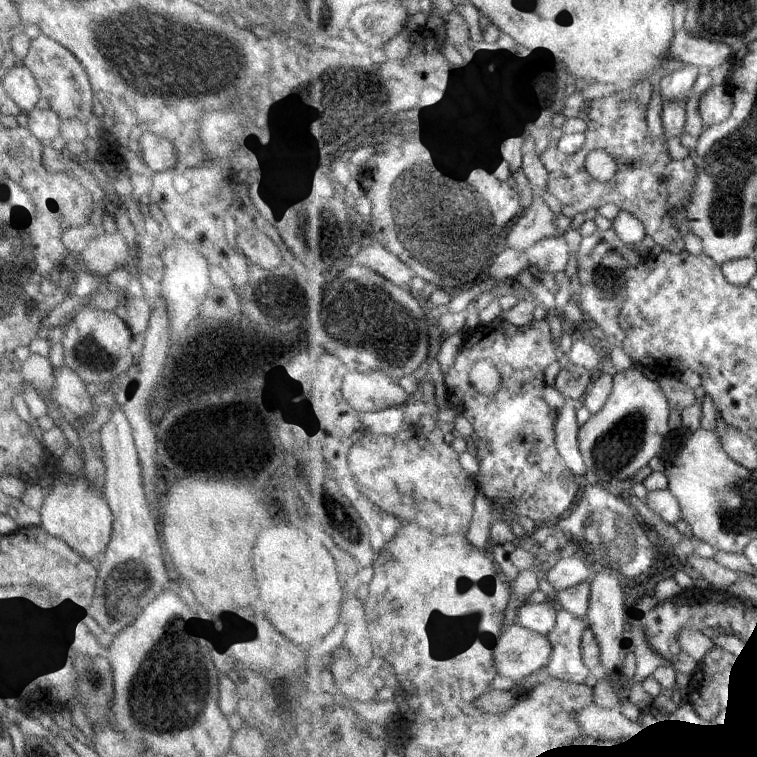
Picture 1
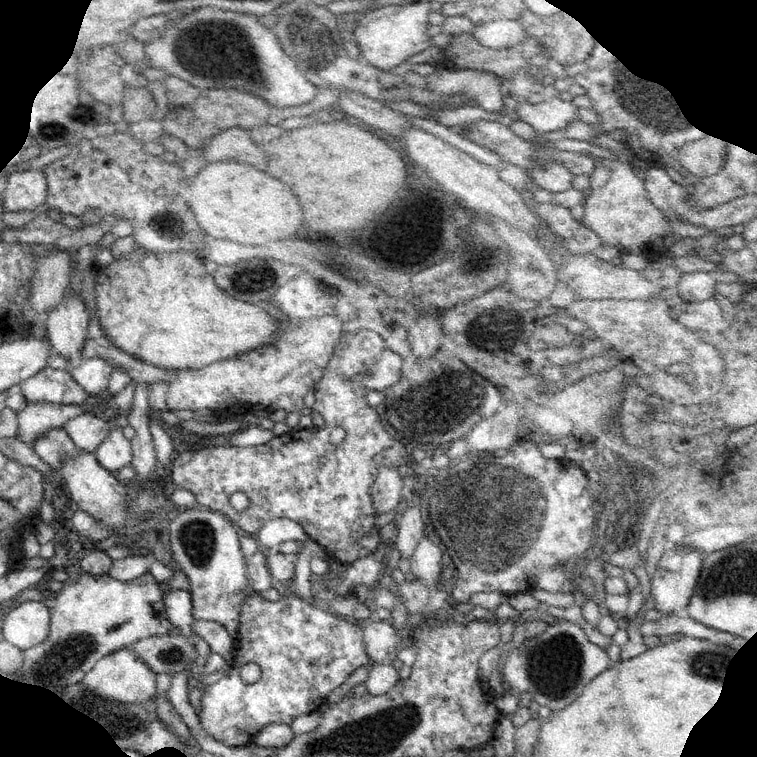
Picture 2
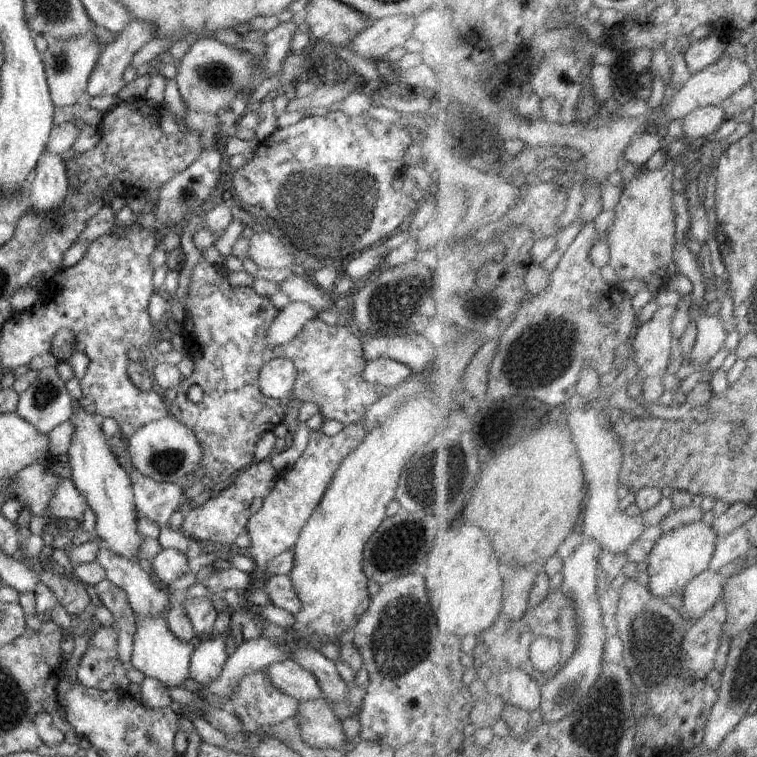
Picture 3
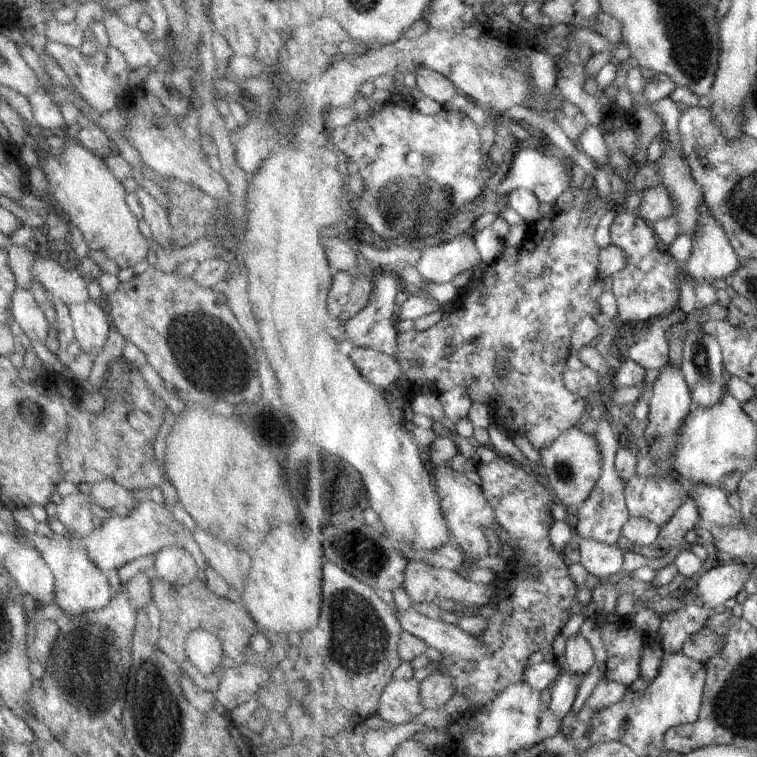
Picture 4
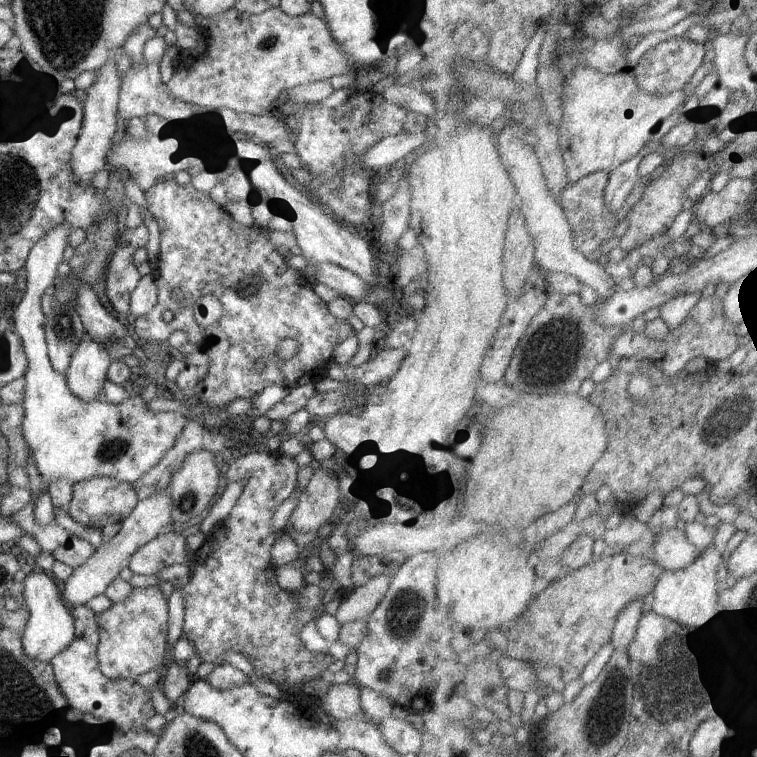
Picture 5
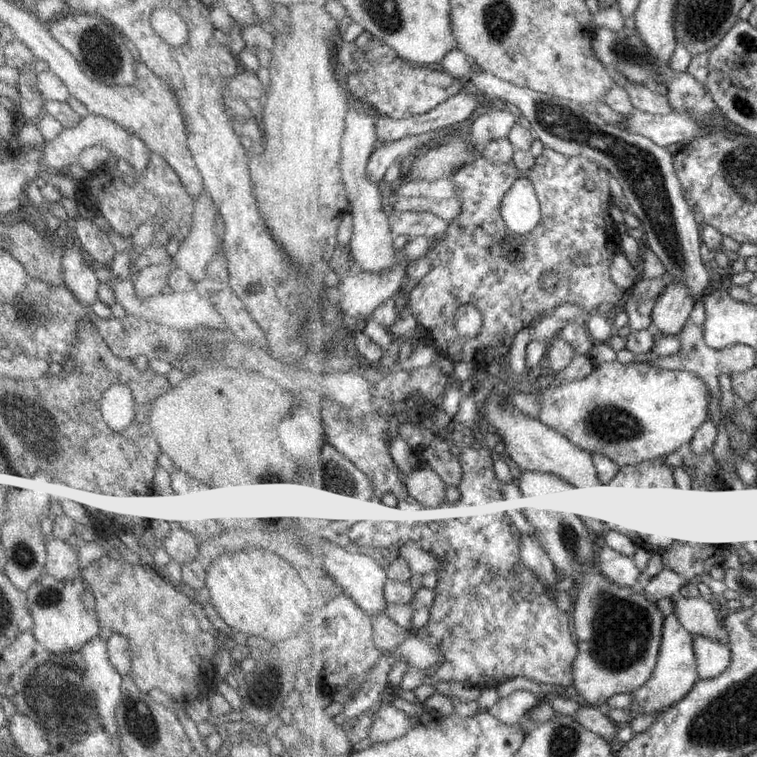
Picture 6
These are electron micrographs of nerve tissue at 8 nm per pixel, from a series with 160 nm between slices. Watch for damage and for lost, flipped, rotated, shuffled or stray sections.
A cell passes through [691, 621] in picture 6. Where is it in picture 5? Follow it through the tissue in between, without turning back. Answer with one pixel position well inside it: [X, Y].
[151, 516]

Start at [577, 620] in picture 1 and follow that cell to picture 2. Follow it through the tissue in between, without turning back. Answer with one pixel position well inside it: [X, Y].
[55, 386]

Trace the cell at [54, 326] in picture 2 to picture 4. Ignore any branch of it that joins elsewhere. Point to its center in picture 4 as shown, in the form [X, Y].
[437, 691]

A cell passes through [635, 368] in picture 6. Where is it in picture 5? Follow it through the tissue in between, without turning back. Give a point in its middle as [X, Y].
[72, 440]

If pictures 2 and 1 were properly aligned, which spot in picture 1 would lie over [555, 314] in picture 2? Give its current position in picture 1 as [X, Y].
[234, 259]

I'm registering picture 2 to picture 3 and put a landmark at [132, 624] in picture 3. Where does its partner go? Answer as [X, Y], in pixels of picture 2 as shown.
[43, 466]

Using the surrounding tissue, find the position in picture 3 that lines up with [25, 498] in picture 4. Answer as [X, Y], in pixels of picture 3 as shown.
[731, 498]

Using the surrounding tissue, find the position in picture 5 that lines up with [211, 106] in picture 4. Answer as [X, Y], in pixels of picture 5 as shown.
[545, 106]

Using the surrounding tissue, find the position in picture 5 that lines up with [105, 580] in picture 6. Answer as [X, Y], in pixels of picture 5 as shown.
[650, 569]

